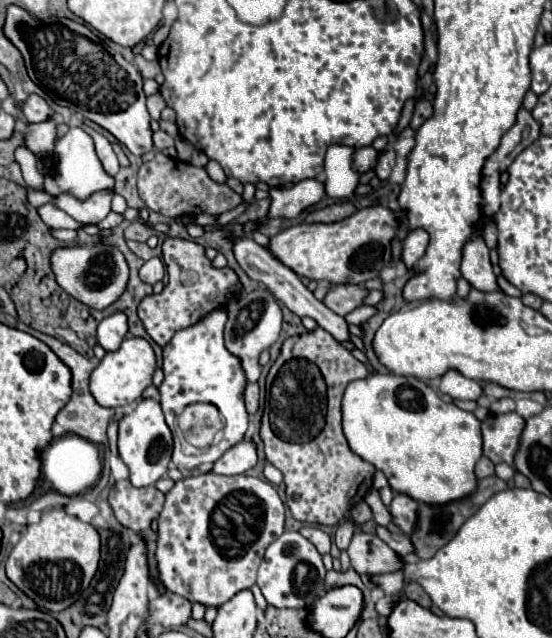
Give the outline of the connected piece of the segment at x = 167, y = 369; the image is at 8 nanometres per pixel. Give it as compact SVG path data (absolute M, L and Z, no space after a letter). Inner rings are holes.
M224 308L210 312L198 324L176 332L162 352L164 382L160 384L160 406L164 410L166 424L170 426L174 434L172 462L176 464L178 470L194 470L204 462L214 464L228 448L238 444L248 430L248 412L244 406L246 376L244 376L244 368L240 368L240 360L236 360L236 356L232 356L232 352L224 348L226 320L228 320L228 314ZM198 402L210 402L220 410L220 416L224 420L224 440L220 440L218 444L212 444L198 456L188 456L182 452L182 432L176 426L176 418L182 408L190 404L198 404Z

